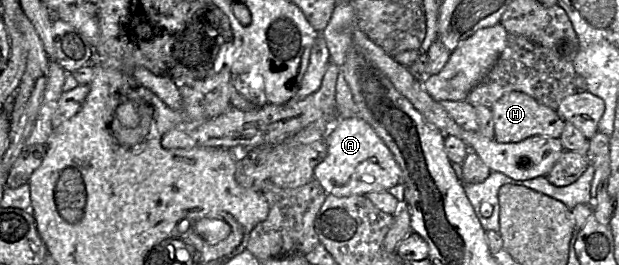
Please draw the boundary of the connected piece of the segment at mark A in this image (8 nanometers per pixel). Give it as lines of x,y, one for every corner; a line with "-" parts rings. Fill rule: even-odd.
361,117
340,119
325,135
328,148
326,158
314,169
314,178
325,192
336,197
366,196
371,192
384,192
397,184
404,185
403,173
393,154
374,129

